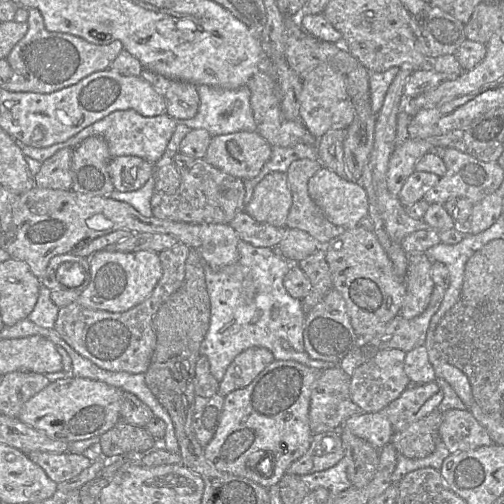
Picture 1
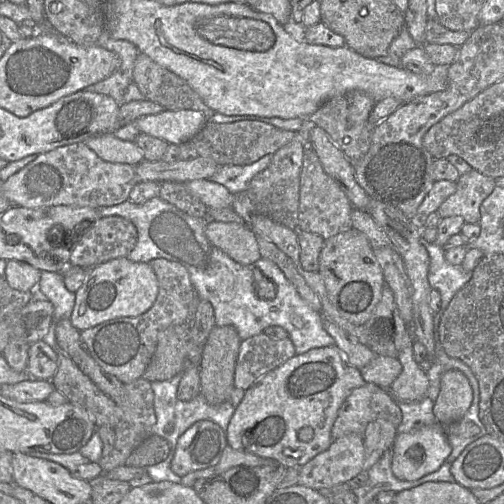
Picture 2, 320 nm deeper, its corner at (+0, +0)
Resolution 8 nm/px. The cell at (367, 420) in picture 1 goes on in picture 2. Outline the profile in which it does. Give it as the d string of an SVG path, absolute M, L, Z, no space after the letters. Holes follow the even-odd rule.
M346 434L299 468L298 484L313 490L347 483L364 471L364 439Z

